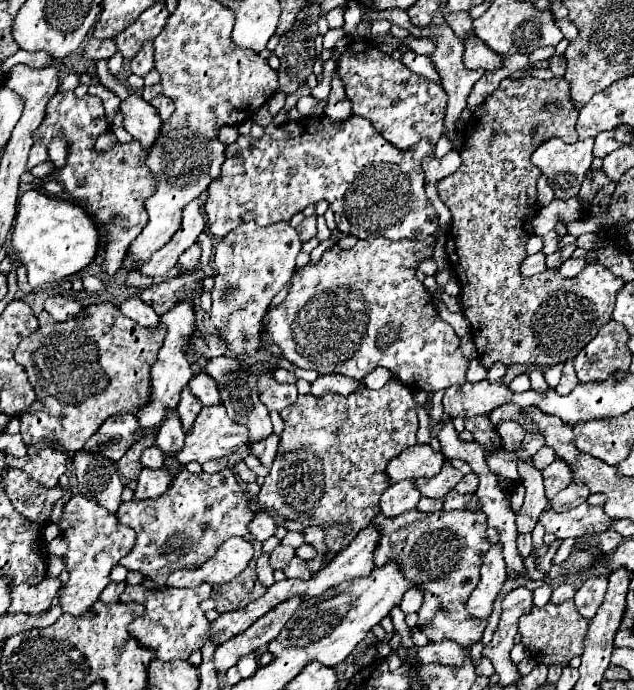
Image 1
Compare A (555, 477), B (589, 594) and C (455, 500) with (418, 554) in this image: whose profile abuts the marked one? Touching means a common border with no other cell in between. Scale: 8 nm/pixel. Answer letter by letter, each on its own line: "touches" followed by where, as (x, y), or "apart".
A: apart
B: apart
C: touches (453, 509)

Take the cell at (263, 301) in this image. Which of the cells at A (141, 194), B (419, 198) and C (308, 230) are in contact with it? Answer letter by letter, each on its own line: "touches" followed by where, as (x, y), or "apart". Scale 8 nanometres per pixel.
A: apart
B: touches (254, 222)
C: touches (299, 235)

